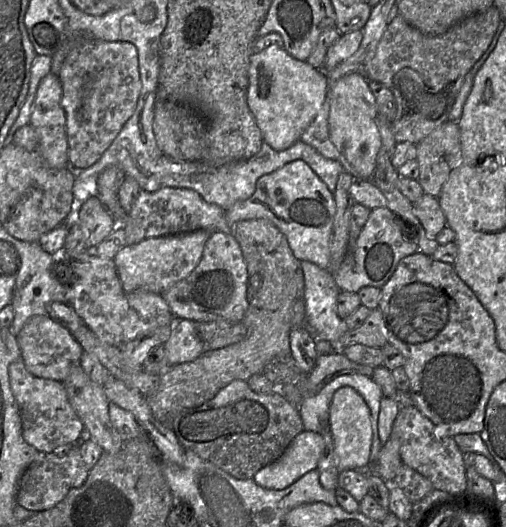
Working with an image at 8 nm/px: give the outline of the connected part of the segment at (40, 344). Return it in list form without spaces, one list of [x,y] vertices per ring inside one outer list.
[[[49,315],[31,317],[16,336],[26,369],[34,376],[63,382],[84,352],[69,329]]]

